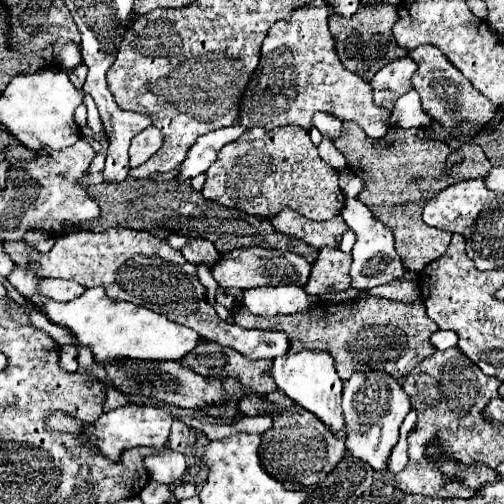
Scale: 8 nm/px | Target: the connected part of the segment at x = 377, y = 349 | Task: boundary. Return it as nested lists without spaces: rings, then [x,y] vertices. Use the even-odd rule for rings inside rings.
[[[357,296],[355,300],[347,300],[347,304],[331,304],[331,302],[315,302],[311,306],[311,312],[297,312],[295,316],[275,316],[271,320],[251,316],[243,304],[237,304],[231,314],[235,314],[235,324],[243,328],[259,328],[259,330],[283,330],[289,336],[289,352],[301,352],[301,350],[323,350],[331,352],[335,360],[335,370],[339,378],[345,382],[351,378],[353,372],[371,372],[371,370],[381,370],[387,372],[389,376],[407,376],[415,364],[419,364],[423,358],[431,356],[435,348],[429,344],[429,336],[437,330],[437,324],[427,316],[423,304],[403,304],[403,302],[393,302],[385,298],[375,298],[375,296]]]

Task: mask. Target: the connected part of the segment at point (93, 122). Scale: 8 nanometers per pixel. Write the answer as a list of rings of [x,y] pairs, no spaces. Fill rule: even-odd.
[[[85,94],[85,106],[87,106],[87,112],[89,112],[89,116],[87,116],[87,124],[91,126],[91,130],[95,132],[95,134],[103,134],[103,124],[101,124],[101,116],[99,116],[99,112],[97,112],[97,106],[95,106],[95,102],[93,102],[93,98],[89,96],[89,94]]]

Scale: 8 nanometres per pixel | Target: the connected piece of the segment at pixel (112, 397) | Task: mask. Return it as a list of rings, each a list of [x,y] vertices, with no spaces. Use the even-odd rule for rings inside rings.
[[[109,386],[109,388],[107,388],[107,402],[105,402],[105,408],[103,408],[103,410],[105,410],[105,412],[115,410],[115,408],[121,408],[121,404],[129,404],[127,396]]]

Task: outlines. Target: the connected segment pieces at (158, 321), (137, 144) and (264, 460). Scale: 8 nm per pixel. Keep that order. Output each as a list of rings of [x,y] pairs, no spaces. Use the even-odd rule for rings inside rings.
[[[35,262],[29,268],[15,266],[15,270],[7,278],[21,296],[31,302],[33,308],[41,310],[53,324],[69,328],[75,336],[75,344],[79,348],[89,346],[97,364],[121,364],[123,360],[181,360],[187,352],[191,352],[199,336],[185,326],[179,326],[167,320],[163,314],[155,314],[143,306],[133,306],[129,302],[115,302],[107,298],[103,288],[87,288],[83,296],[75,302],[55,302],[39,294],[39,266]]]
[[[147,126],[143,132],[133,136],[131,148],[129,148],[131,168],[137,168],[143,162],[147,162],[163,146],[163,142],[165,142],[165,136],[155,126]]]
[[[275,390],[265,396],[245,396],[239,404],[241,416],[259,416],[269,414],[269,404],[279,408],[279,414],[273,414],[273,426],[261,434],[259,458],[269,476],[275,476],[279,482],[293,482],[299,486],[313,486],[323,480],[345,456],[345,440],[331,436],[329,428],[325,428],[311,412],[305,412],[297,406],[287,394]]]

